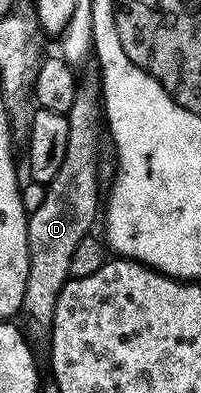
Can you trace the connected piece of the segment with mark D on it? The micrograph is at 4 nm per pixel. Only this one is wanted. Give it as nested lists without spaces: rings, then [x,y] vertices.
[[[96,70],[89,71],[84,76],[80,76],[77,92],[75,93],[75,101],[71,101],[71,109],[69,110],[69,132],[67,133],[67,157],[63,157],[63,165],[59,169],[59,173],[44,188],[45,196],[41,199],[41,204],[37,208],[32,208],[29,215],[29,276],[27,277],[27,289],[25,290],[24,314],[29,314],[29,319],[38,327],[39,330],[48,332],[53,325],[53,314],[55,313],[55,301],[59,297],[59,293],[63,289],[63,285],[68,281],[69,266],[71,265],[71,255],[75,253],[75,245],[79,245],[79,241],[84,235],[90,234],[93,218],[99,215],[99,199],[97,203],[97,154],[101,151],[101,131],[103,135],[103,100],[101,98],[101,81]]]

